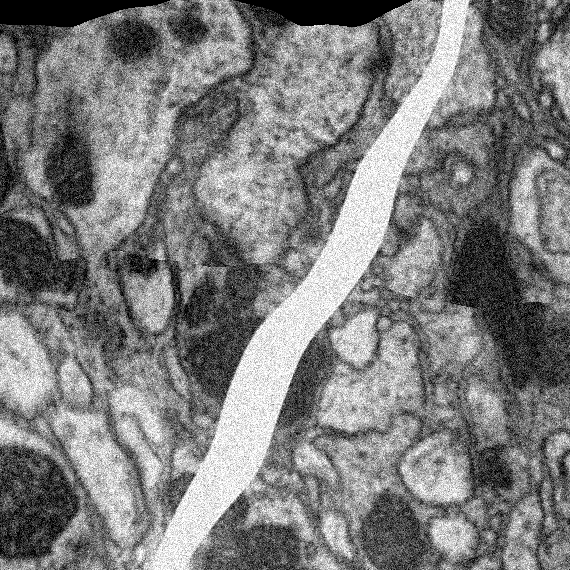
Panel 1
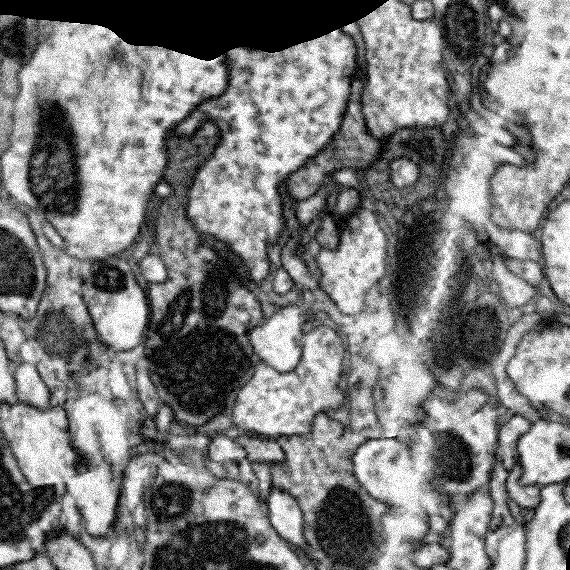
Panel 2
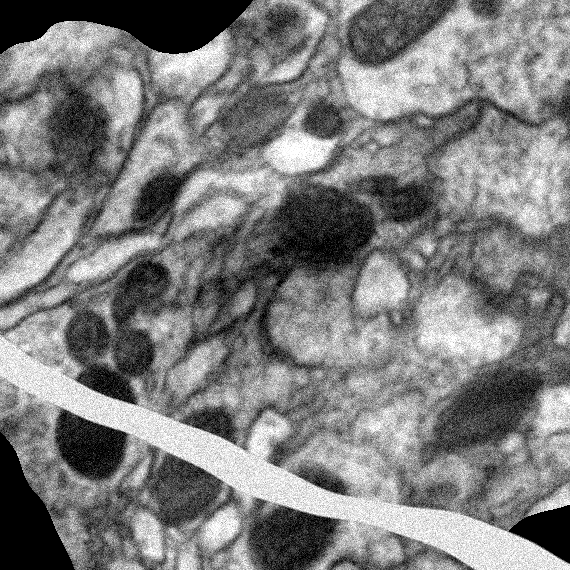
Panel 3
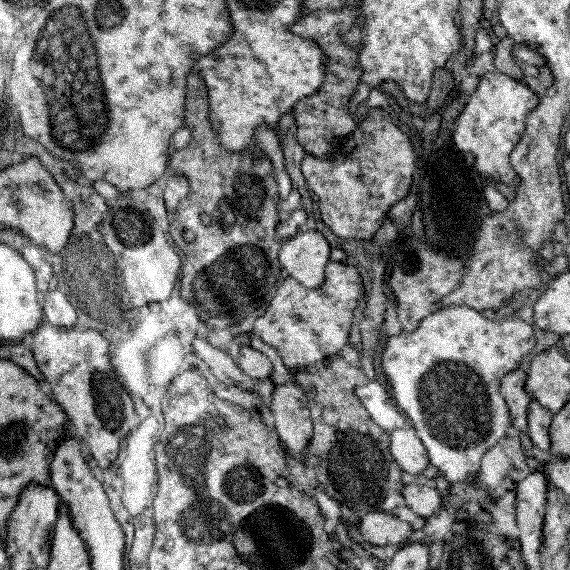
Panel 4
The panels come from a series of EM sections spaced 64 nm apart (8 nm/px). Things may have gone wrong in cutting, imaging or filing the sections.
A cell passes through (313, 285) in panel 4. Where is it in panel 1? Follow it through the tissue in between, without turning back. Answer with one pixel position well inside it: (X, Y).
(356, 343)

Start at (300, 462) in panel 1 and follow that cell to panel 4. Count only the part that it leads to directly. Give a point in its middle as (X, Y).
(252, 362)

